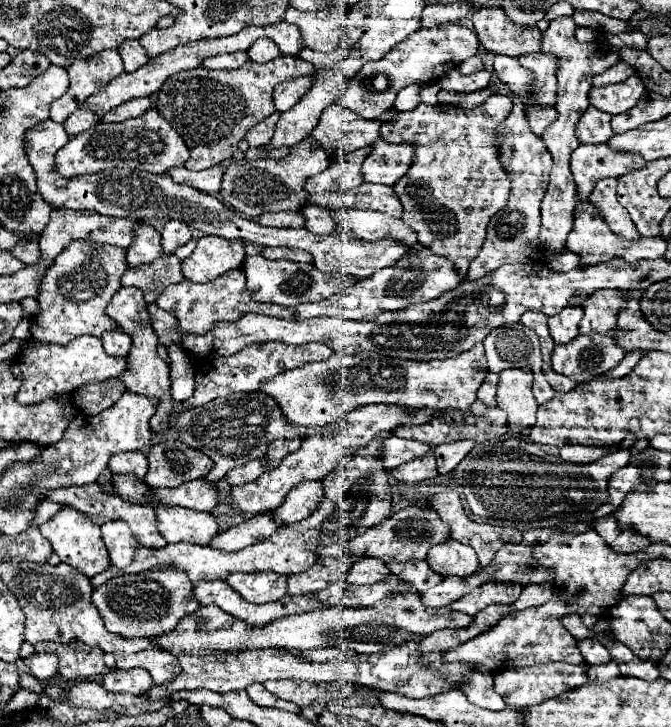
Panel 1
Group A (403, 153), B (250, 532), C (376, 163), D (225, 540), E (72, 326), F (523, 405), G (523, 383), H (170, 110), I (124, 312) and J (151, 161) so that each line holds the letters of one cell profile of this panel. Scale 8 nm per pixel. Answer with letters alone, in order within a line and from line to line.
A C
B D
E
F G
H
I
J

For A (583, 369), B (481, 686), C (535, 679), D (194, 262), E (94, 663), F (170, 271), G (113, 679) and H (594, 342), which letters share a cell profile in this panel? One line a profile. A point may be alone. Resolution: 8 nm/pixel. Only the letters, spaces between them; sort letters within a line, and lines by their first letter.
A H
B
C
D
E
F
G

